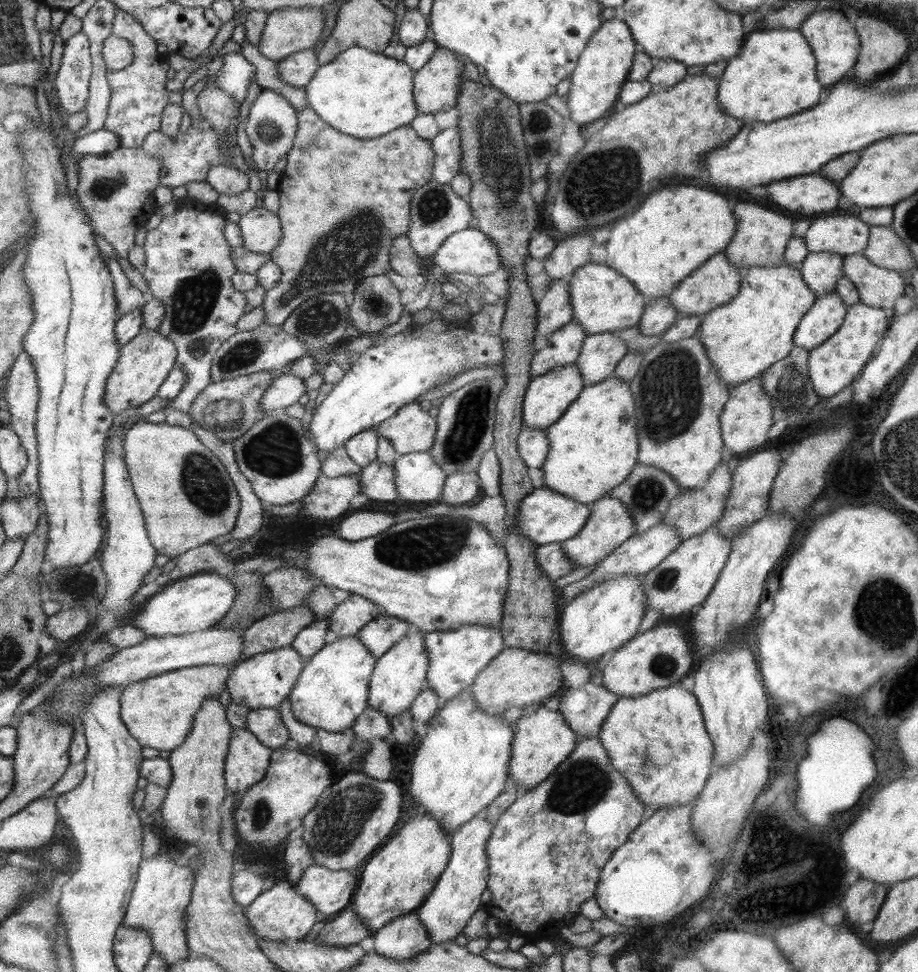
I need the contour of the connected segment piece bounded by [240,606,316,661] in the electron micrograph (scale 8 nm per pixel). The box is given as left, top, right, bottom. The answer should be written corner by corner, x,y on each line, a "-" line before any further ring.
307,606
268,614
244,631
244,650
240,661
266,651
288,647
304,630
316,622
316,615

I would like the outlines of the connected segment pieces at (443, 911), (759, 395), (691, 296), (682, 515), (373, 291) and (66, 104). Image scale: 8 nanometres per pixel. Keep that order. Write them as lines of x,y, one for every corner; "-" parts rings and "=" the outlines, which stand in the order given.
475,816
450,832
451,857
439,876
432,893
416,910
419,921
427,930
433,944
456,939
470,917
482,907
480,897
487,888
489,877
486,845
494,824
=
760,377
752,378
730,388
730,398
719,416
720,430
725,449
732,450
734,456
755,452
768,446
775,423
772,411
772,399
762,388
=
724,251
709,258
702,266
694,270
690,277
684,278
667,296
671,304
681,316
699,316
703,318
707,312
730,302
741,290
744,271
736,269
728,260
=
720,463
708,477
701,488
684,489
680,496
670,501
663,523
673,526
677,530
682,541
706,532
713,524
717,524
725,514
725,500
728,498
732,484
733,473
726,463
=
375,275
360,280
353,292
354,300
349,306
349,315
354,328
362,332
376,335
386,326
400,320
400,314
405,309
401,303
401,287
396,282
391,282
386,275
=
82,32
65,41
54,93
68,114
85,110
89,95
89,80
93,71
88,37

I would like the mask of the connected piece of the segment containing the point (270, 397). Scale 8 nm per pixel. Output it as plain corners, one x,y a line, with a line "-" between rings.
283,374
275,378
264,392
260,404
264,414
269,415
276,410
284,410
299,402
299,398
306,393
304,379
293,374

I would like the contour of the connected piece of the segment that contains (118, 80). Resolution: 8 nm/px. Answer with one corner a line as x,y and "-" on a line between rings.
122,9
115,10
112,22
113,35
127,39
135,50
132,64
117,71
107,71
112,94
108,105
108,116
104,129
120,136
120,145
125,148
142,147
146,136
160,129
163,110
168,105
166,83
168,79
167,55
158,53
156,41
144,30
140,21

